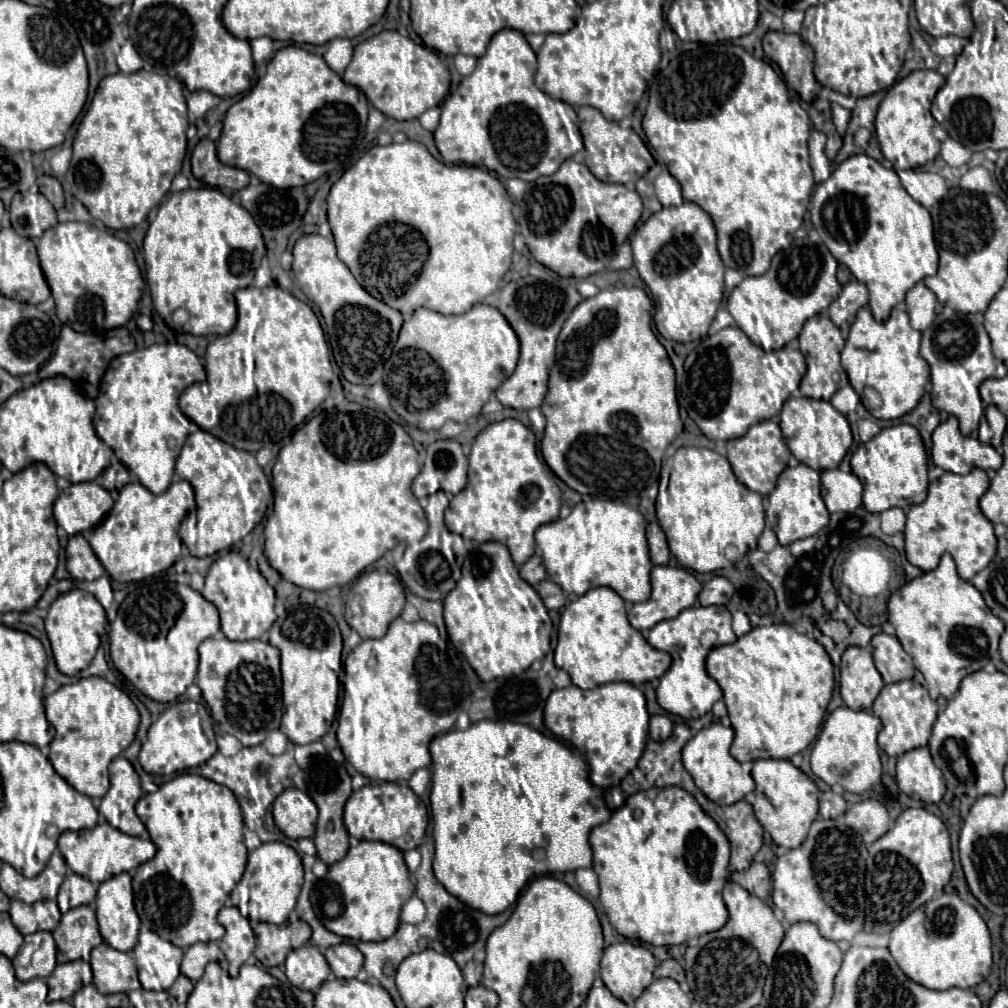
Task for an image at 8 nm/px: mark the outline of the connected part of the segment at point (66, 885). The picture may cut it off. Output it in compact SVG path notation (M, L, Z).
M69 872L59 888L59 896L57 896L57 902L59 902L59 910L61 912L67 912L75 906L81 906L81 904L89 904L95 900L95 894L97 894L97 888L91 880L85 880L83 876L77 876L75 872Z

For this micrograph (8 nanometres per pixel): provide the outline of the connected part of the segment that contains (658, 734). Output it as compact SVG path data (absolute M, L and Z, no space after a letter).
M651 716L649 736L653 740L667 740L673 732L673 722L667 716Z

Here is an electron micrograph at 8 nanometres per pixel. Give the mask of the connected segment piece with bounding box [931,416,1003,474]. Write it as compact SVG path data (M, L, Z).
M949 416L935 428L931 456L935 466L955 474L969 474L973 468L997 470L1003 463L995 448L981 444L977 438L963 436L955 416Z

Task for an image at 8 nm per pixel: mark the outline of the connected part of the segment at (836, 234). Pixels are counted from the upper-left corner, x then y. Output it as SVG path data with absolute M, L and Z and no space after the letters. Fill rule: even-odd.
M855 154L843 160L833 174L821 182L811 198L813 204L813 226L821 236L823 244L845 264L851 274L863 282L869 290L869 307L877 322L887 320L891 308L905 298L905 292L913 288L925 276L937 272L937 248L933 238L933 222L919 202L915 202L901 186L895 170L883 168L875 158L867 154Z

